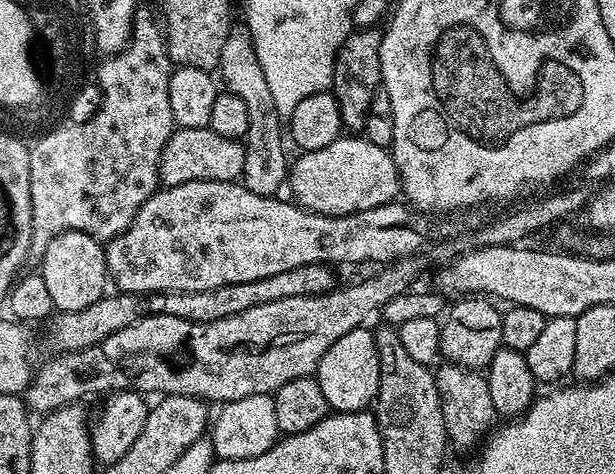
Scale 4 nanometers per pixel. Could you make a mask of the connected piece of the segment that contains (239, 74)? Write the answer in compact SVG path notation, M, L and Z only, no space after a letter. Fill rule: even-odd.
M233 27L231 34L226 38L226 46L222 46L222 58L220 59L218 76L222 84L222 79L224 79L223 87L227 91L232 92L238 98L242 98L242 102L246 102L246 111L250 113L250 126L248 127L248 135L244 144L244 175L242 183L246 186L246 190L254 190L254 194L276 196L279 193L279 188L283 184L285 187L286 181L289 179L290 158L288 160L284 154L283 144L284 140L286 144L286 136L282 131L282 117L274 106L274 98L270 95L270 86L266 86L266 74L262 74L262 66L258 62L258 54L254 50L252 35L248 33L247 27Z

